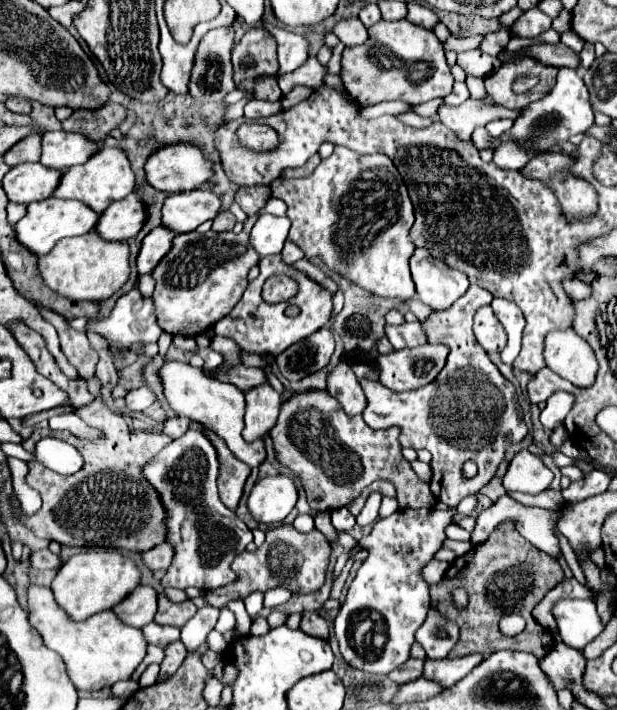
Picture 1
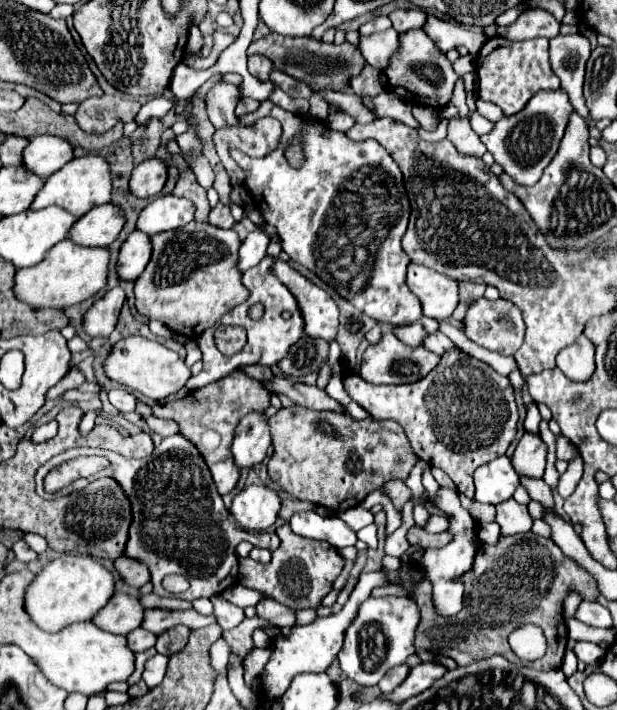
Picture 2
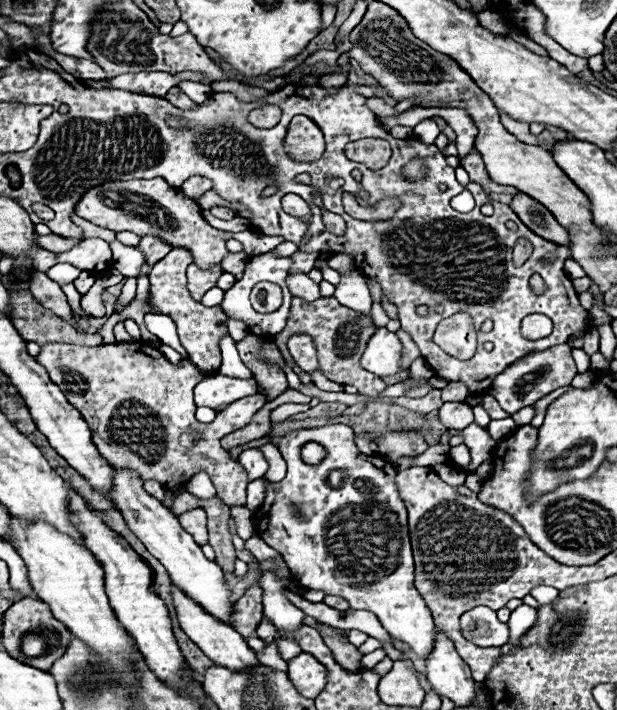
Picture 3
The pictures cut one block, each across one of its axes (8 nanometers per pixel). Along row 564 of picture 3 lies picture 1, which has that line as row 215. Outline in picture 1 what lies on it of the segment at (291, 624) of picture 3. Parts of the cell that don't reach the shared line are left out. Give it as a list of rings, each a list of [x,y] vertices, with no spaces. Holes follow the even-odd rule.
[[[260,214],[252,234],[250,234],[250,244],[260,256],[270,256],[270,254],[280,254],[282,246],[286,242],[290,230],[290,220],[288,218],[278,218],[270,214]]]

